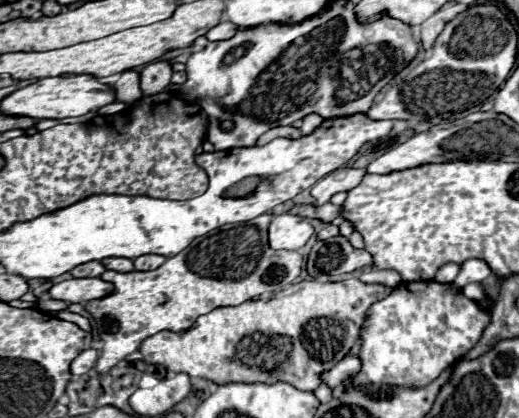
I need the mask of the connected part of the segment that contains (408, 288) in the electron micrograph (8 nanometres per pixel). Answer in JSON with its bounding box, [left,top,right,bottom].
[351,281,489,387]

